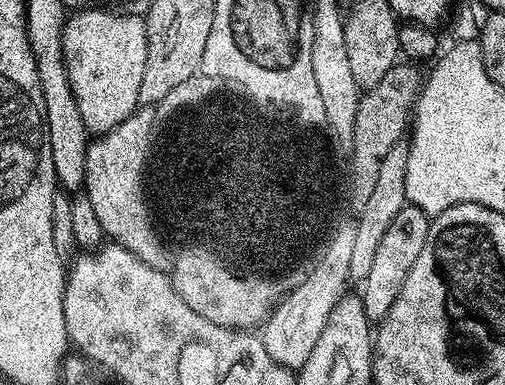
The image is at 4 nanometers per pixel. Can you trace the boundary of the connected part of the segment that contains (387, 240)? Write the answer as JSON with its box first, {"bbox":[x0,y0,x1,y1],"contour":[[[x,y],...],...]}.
{"bbox":[361,205,431,324],"contour":[[[410,205],[403,207],[397,217],[393,217],[389,229],[383,236],[373,257],[373,266],[369,269],[369,277],[361,280],[361,298],[365,317],[371,324],[382,323],[384,317],[393,309],[393,301],[397,301],[397,293],[405,285],[405,277],[409,277],[409,269],[417,262],[421,249],[425,249],[425,241],[429,237],[431,219],[424,211]]]}

